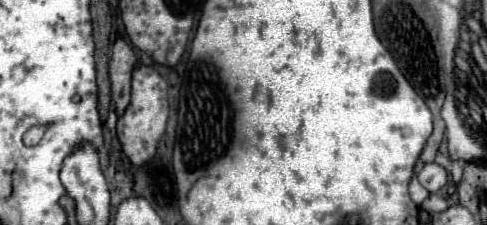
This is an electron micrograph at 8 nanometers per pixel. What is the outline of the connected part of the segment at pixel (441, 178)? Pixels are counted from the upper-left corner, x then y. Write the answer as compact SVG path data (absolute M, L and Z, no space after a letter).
M435 162L425 164L423 170L417 174L417 178L433 194L433 192L439 192L447 184L447 170Z

